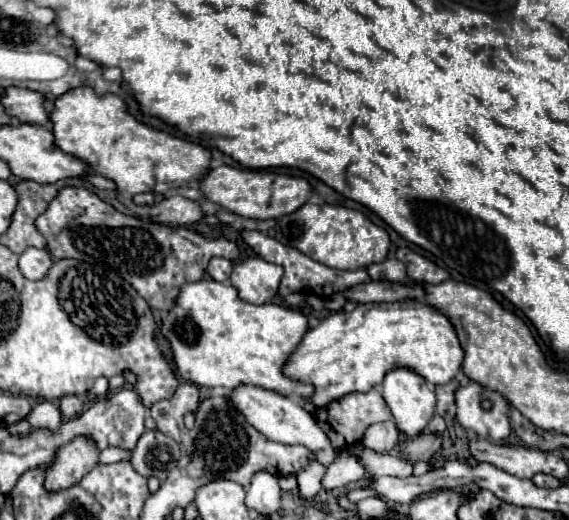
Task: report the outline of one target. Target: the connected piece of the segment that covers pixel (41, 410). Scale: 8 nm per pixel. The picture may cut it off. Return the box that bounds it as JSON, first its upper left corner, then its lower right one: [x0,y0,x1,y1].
[26,401,64,431]

